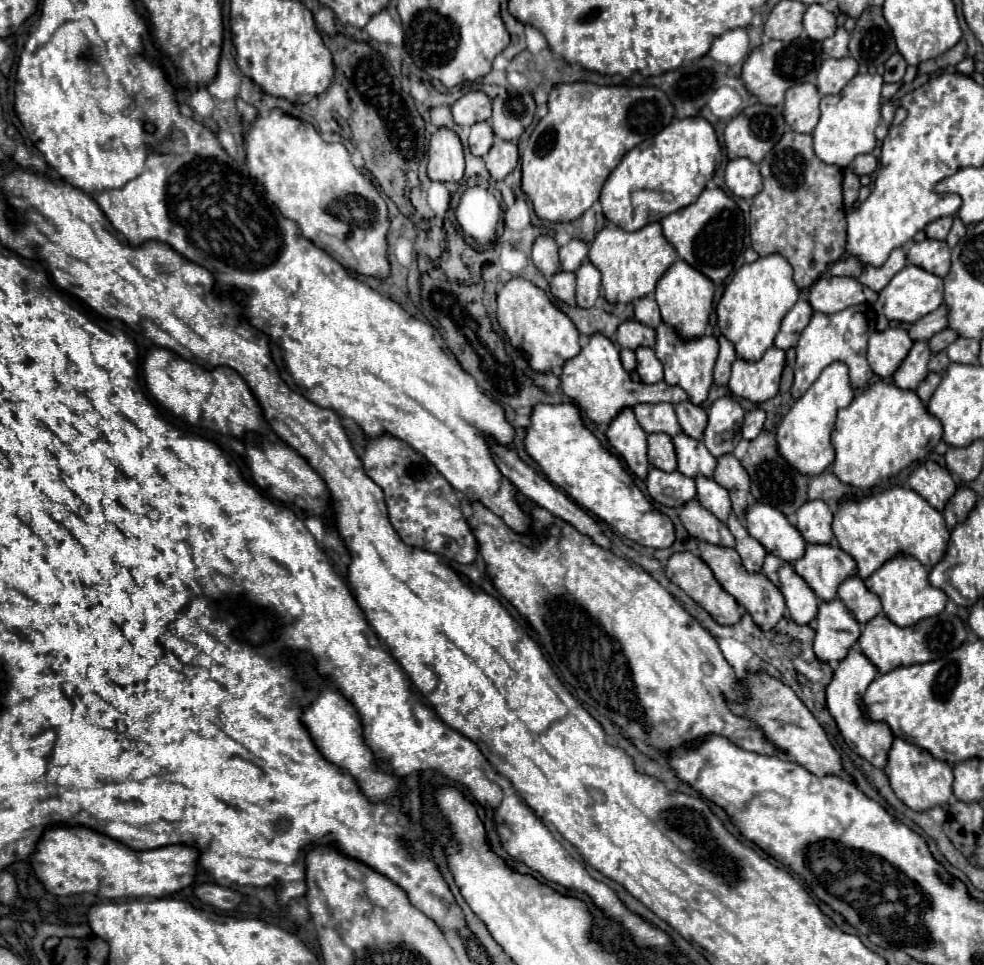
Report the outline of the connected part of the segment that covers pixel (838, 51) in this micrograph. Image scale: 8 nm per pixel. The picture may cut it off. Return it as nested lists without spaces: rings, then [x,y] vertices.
[[[839,26],[837,32],[825,42],[827,56],[833,56],[833,58],[845,58],[845,56],[849,56],[849,48],[847,48],[849,36],[851,34],[843,26]]]

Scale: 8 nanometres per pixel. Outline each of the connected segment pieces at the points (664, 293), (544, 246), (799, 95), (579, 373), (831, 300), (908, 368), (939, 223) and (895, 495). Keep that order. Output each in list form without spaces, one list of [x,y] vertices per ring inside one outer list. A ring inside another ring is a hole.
[[[677,260],[669,266],[669,270],[657,282],[655,300],[659,304],[661,318],[667,324],[673,324],[673,328],[677,328],[679,336],[697,338],[705,332],[705,328],[709,324],[709,314],[713,308],[713,294],[715,294],[715,284],[705,274],[701,274],[693,266],[685,264],[685,260]]]
[[[539,236],[533,244],[533,262],[535,266],[545,274],[551,276],[559,270],[559,256],[557,256],[557,244],[551,236]]]
[[[811,82],[795,84],[785,94],[785,122],[791,126],[791,130],[801,134],[811,134],[821,110],[819,110],[819,90]]]
[[[595,332],[589,338],[587,346],[581,348],[581,352],[575,358],[571,358],[563,364],[561,388],[595,424],[609,424],[617,416],[617,412],[625,406],[635,406],[641,402],[677,404],[677,402],[689,398],[683,388],[669,386],[667,382],[657,382],[655,386],[643,384],[643,382],[633,382],[629,372],[621,364],[619,348],[615,346],[613,340],[609,340],[601,332]]]
[[[823,276],[809,290],[809,304],[813,310],[835,314],[855,304],[873,304],[877,302],[877,292],[869,286],[863,286],[855,278],[847,276]]]
[[[915,340],[913,348],[909,350],[907,358],[903,360],[903,364],[897,368],[897,372],[893,374],[893,382],[899,388],[909,388],[915,390],[919,386],[919,382],[927,376],[927,362],[931,358],[931,348],[929,348],[929,340]]]
[[[945,216],[945,218],[933,220],[933,222],[925,228],[925,234],[927,234],[927,238],[933,238],[933,240],[945,240],[945,236],[949,234],[951,224],[953,224],[953,216]]]
[[[891,486],[863,498],[845,496],[833,516],[833,534],[839,546],[857,562],[857,574],[863,580],[897,554],[909,554],[925,568],[933,568],[937,560],[943,558],[949,540],[949,530],[941,512],[929,506],[917,492],[903,486]]]

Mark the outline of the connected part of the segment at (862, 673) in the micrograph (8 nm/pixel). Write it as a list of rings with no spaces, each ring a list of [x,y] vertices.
[[[851,648],[847,652],[847,656],[839,662],[839,666],[833,672],[833,678],[827,686],[827,708],[831,712],[831,716],[835,718],[841,736],[845,738],[847,746],[863,756],[865,760],[869,760],[873,766],[877,768],[885,768],[887,762],[887,752],[891,748],[893,742],[893,732],[885,722],[873,722],[867,716],[867,710],[863,706],[863,694],[865,688],[871,684],[871,680],[877,676],[877,666],[857,648]]]

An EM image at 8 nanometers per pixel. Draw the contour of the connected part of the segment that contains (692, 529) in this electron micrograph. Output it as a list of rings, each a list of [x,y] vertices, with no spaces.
[[[695,498],[683,504],[679,518],[687,528],[687,532],[697,540],[733,548],[733,534],[729,532],[727,524],[721,522],[717,516],[713,516],[707,508],[703,508]]]

